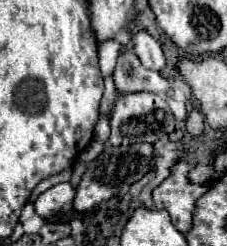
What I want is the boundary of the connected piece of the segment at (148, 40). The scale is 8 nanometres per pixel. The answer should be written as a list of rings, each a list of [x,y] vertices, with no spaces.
[[[139,30],[133,36],[133,52],[139,56],[143,66],[147,66],[151,70],[163,70],[165,68],[165,56],[163,56],[161,44],[147,30]]]

